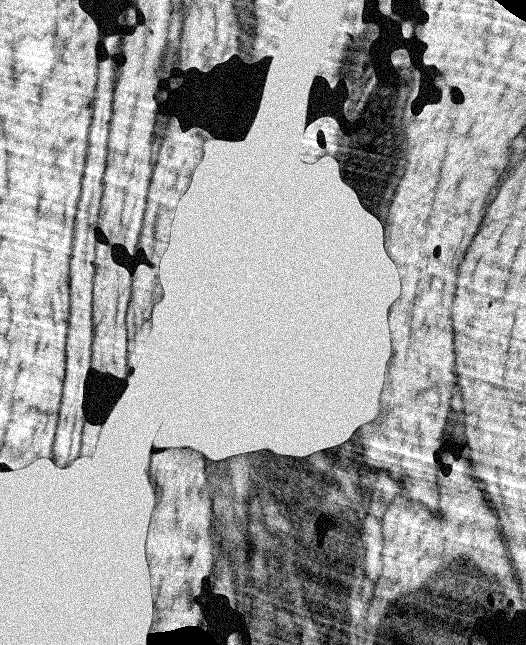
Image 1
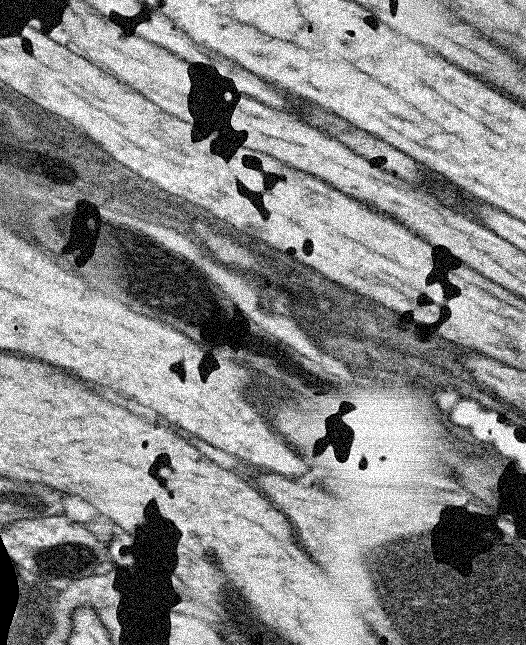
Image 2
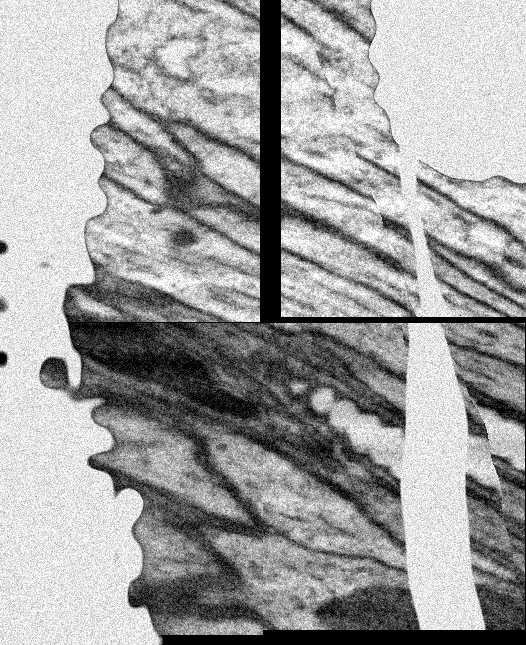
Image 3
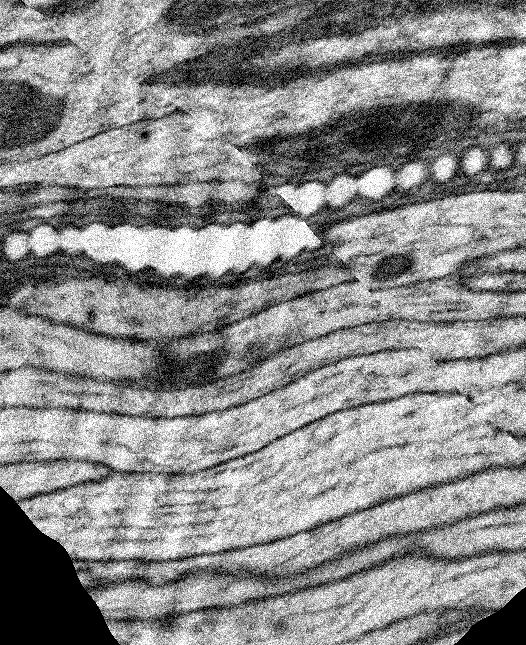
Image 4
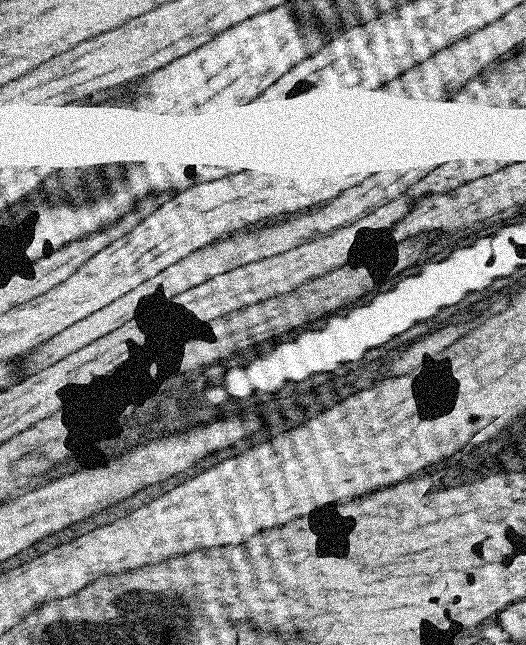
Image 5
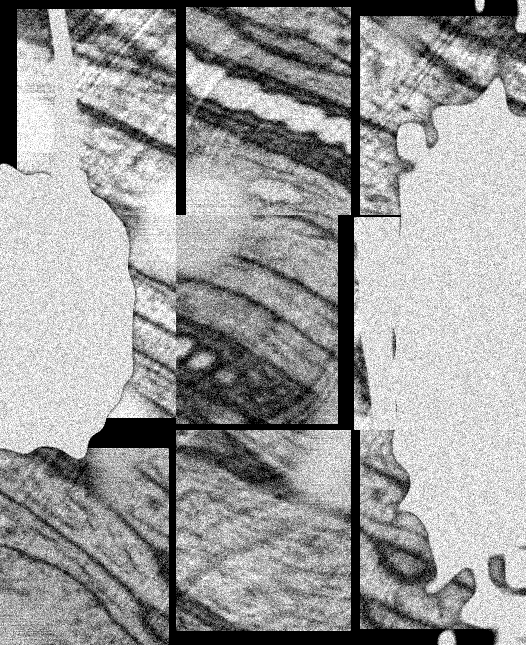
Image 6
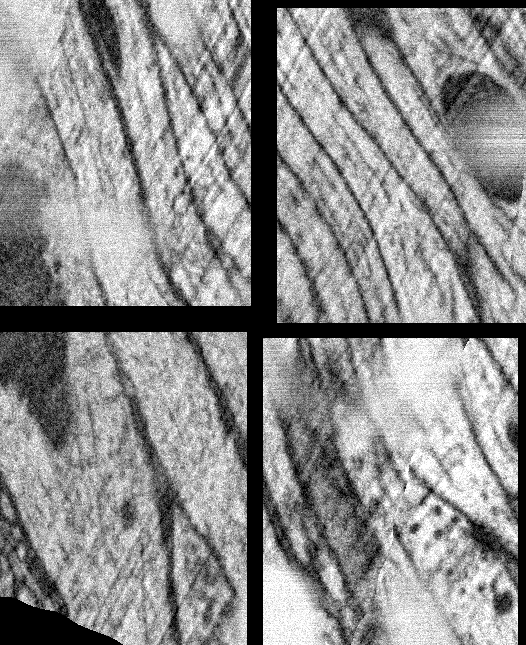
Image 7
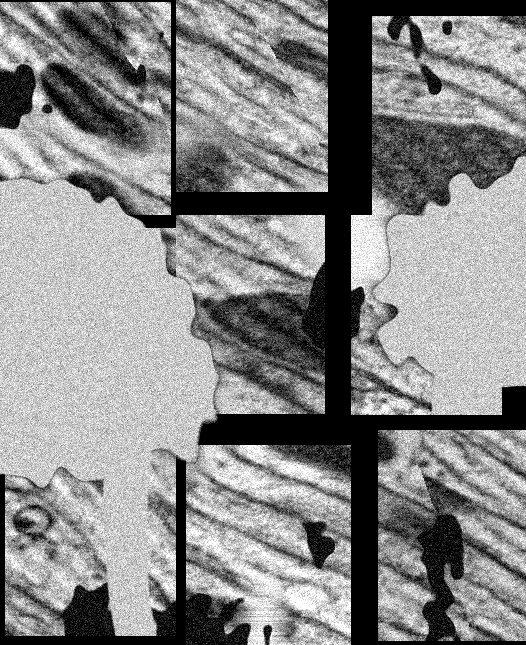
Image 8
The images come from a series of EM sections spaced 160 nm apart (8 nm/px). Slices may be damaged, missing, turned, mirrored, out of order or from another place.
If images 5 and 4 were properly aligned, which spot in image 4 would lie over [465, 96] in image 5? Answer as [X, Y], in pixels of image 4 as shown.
[488, 274]

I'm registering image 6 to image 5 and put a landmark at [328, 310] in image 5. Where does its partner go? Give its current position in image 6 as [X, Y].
[255, 348]

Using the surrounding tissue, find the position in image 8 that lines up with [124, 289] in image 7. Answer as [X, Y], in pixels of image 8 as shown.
[520, 70]

